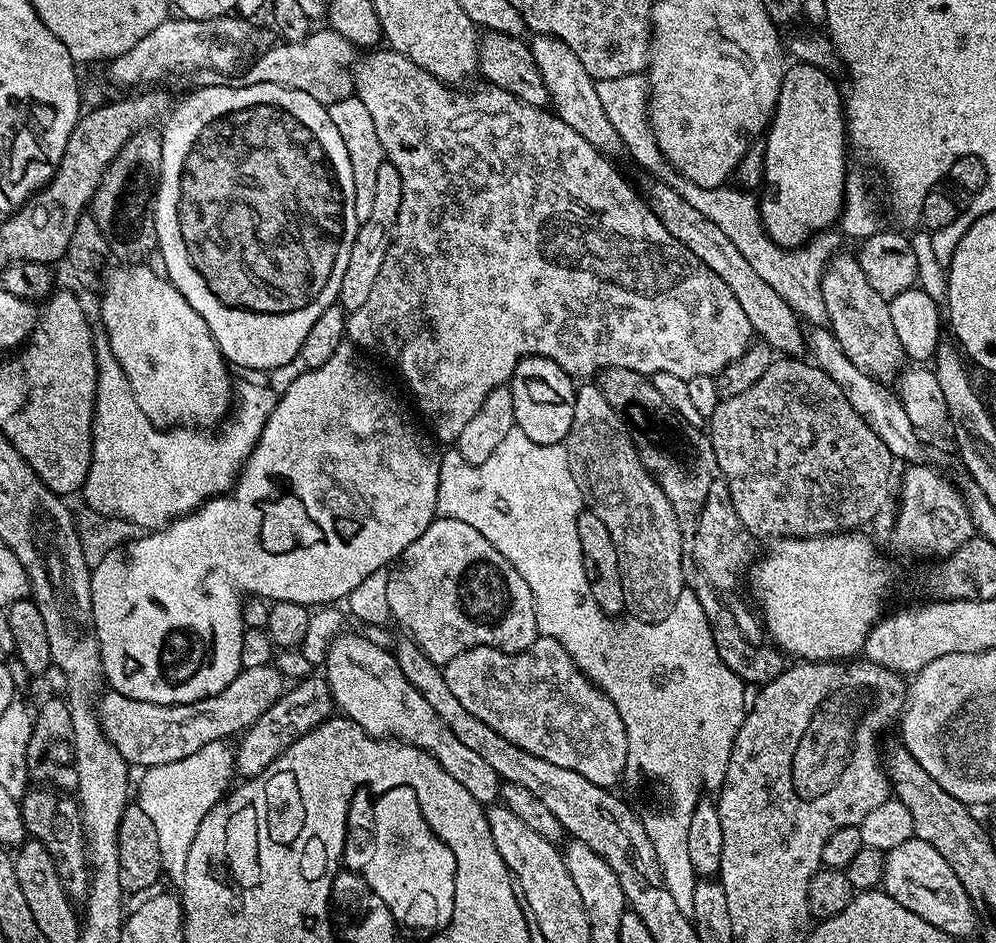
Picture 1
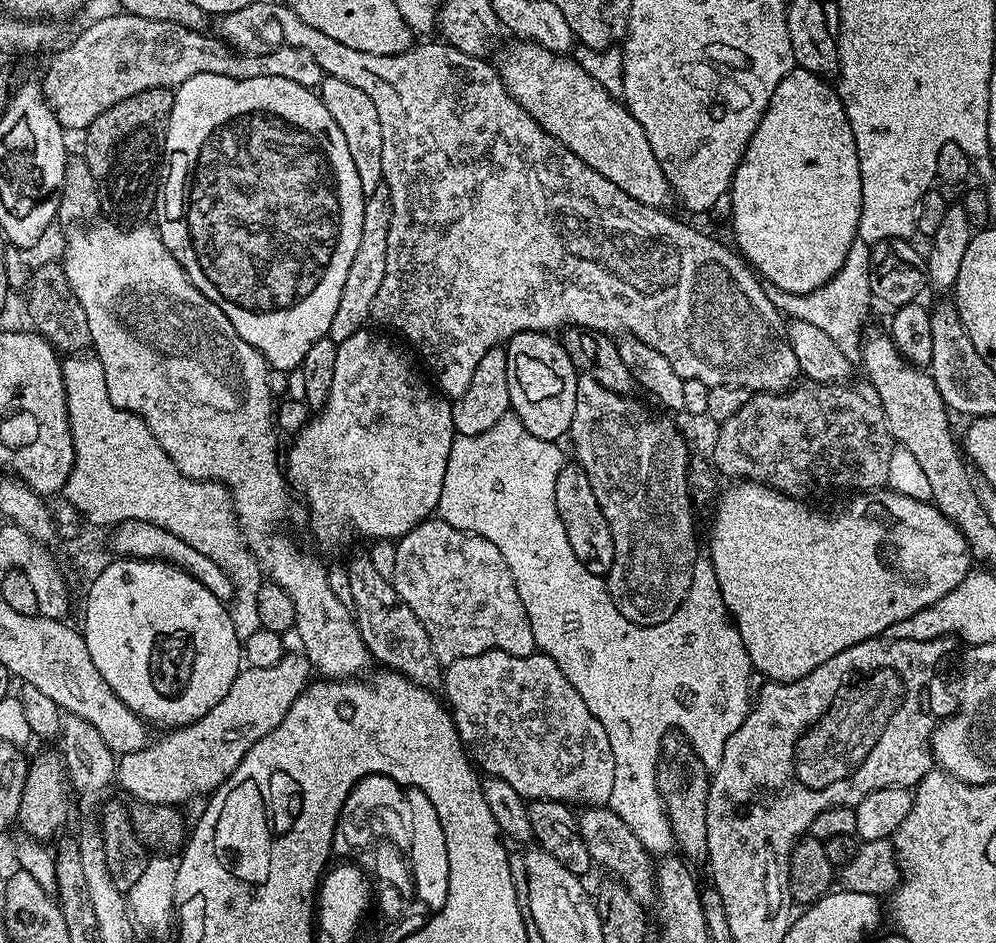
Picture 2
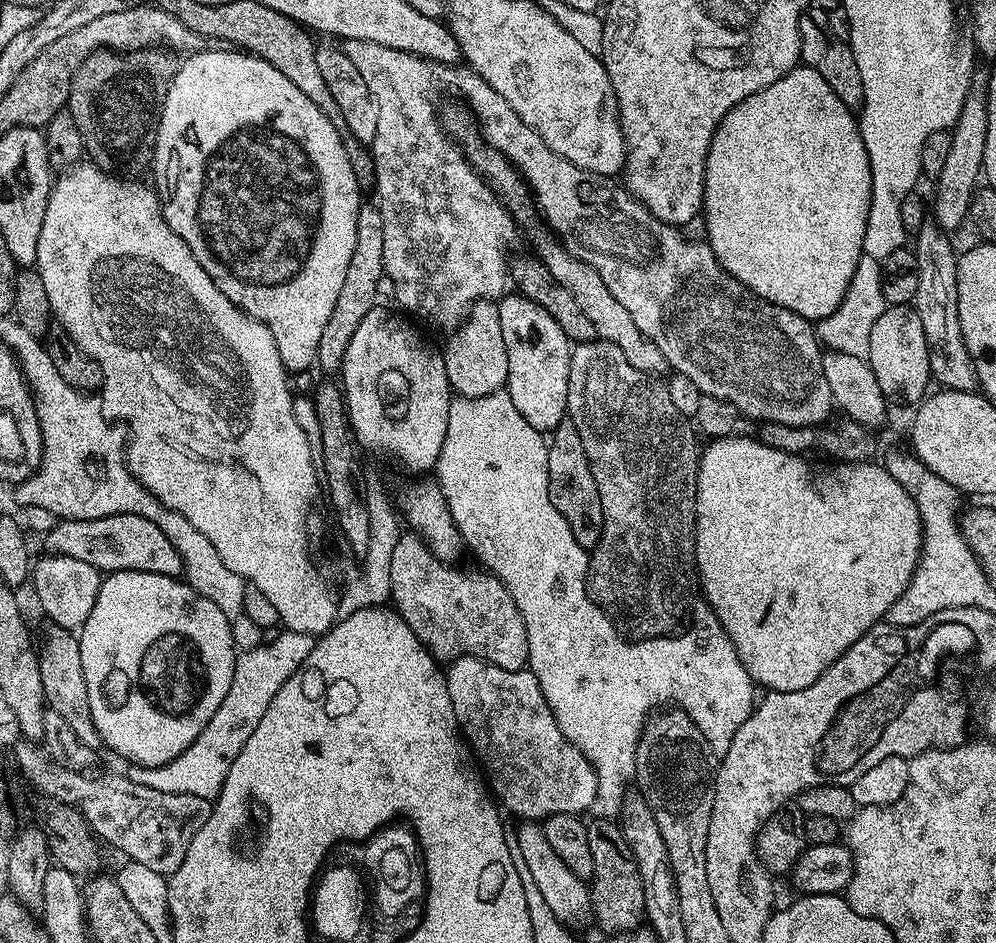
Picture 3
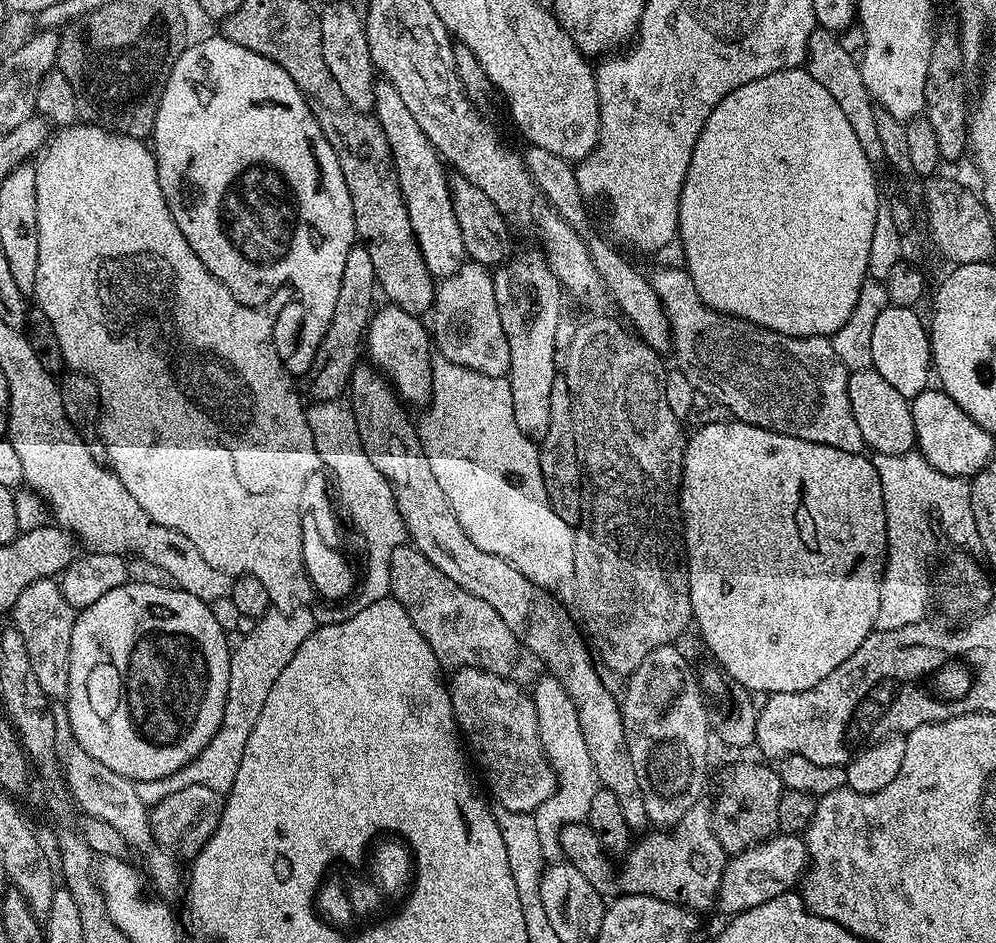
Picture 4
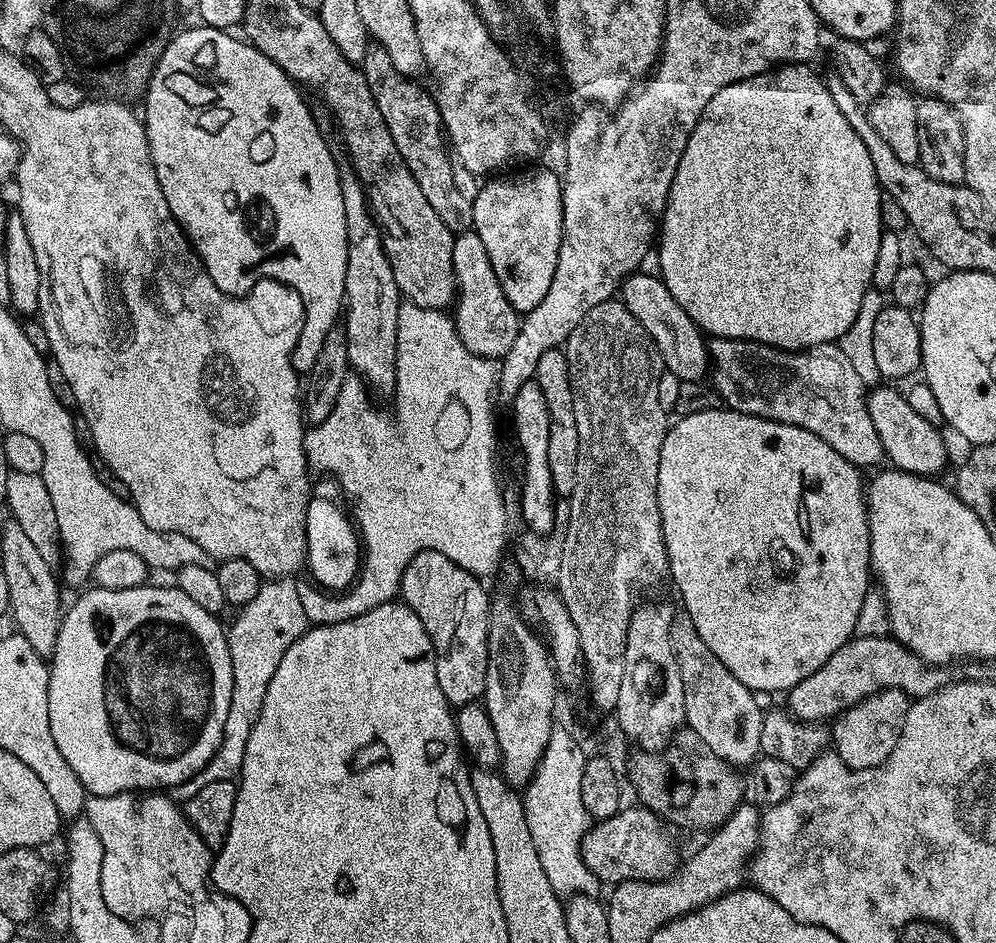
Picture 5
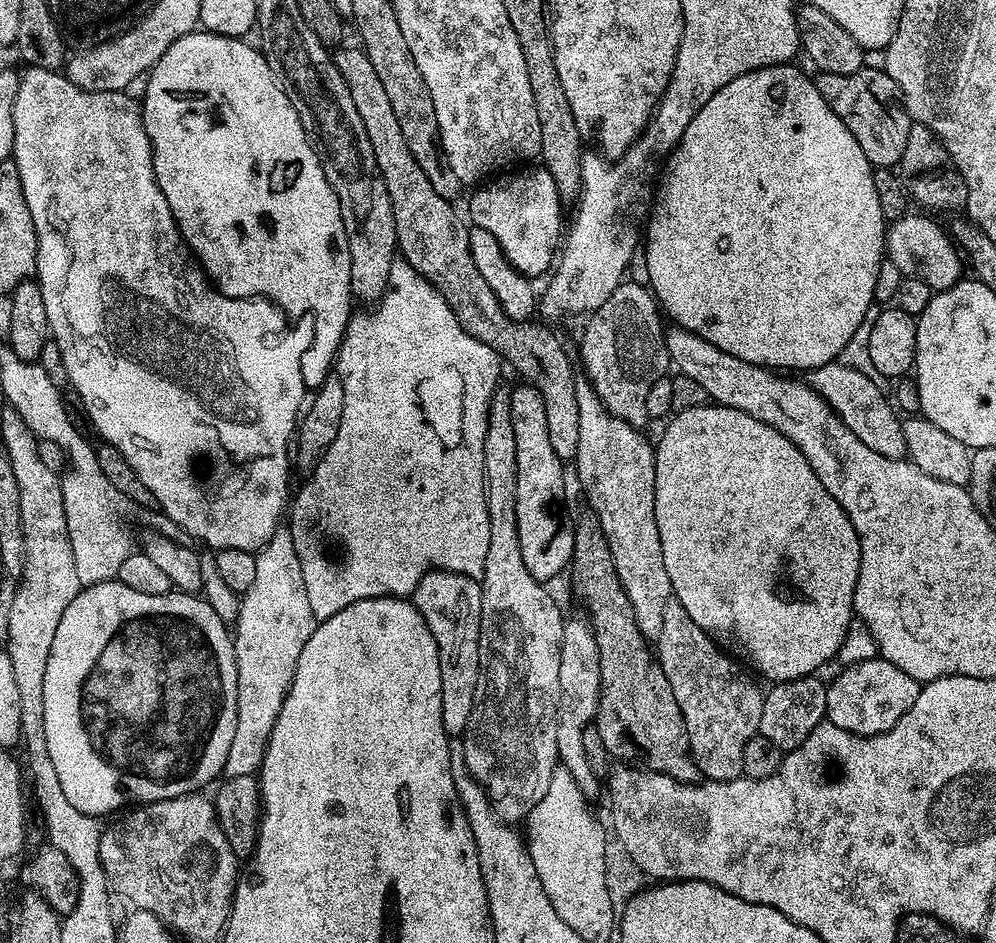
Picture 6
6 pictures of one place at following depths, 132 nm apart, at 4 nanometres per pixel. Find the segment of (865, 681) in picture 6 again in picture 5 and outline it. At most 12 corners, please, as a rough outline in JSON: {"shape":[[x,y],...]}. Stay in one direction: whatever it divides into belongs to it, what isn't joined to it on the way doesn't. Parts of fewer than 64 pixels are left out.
{"shape":[[884,688],[835,717],[834,751],[852,769],[898,746],[910,698]]}

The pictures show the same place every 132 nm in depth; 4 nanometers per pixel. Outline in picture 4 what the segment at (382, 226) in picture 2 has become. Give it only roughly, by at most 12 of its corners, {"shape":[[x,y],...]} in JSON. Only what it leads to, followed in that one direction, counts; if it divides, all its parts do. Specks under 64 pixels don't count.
{"shape":[[353,244],[314,354],[313,401],[349,391],[377,303],[374,262]]}

